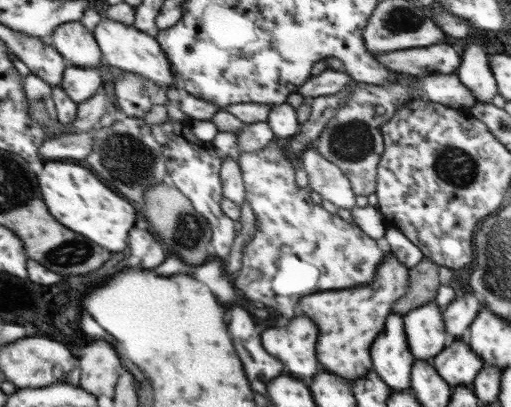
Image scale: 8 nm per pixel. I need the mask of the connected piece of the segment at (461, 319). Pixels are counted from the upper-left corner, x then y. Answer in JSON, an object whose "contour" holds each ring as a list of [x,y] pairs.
{"contour":[[[465,293],[447,304],[442,314],[444,315],[445,331],[451,334],[452,341],[465,339],[466,332],[481,307],[482,305],[478,303],[472,293]]]}

